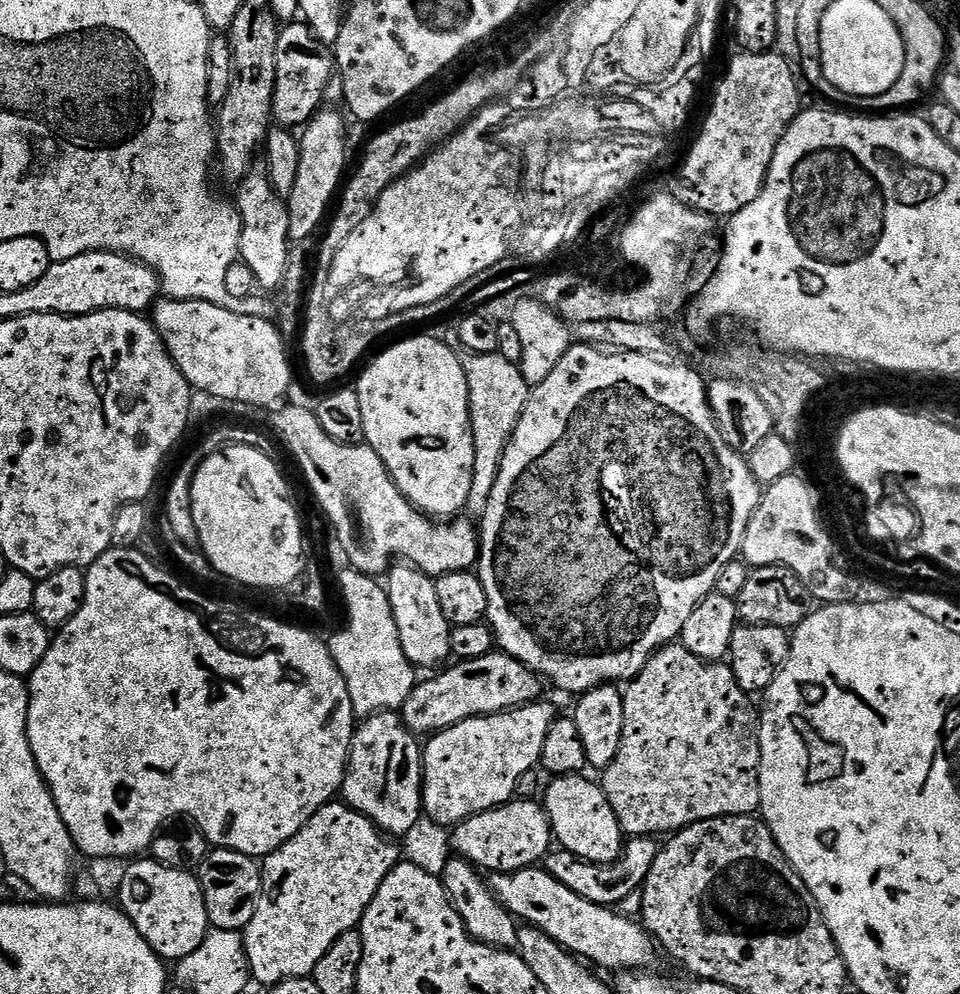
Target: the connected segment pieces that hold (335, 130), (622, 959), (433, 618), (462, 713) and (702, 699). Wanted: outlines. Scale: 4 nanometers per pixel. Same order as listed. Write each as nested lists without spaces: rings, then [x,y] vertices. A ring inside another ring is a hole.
[[[327,110],[317,112],[308,121],[303,132],[304,136],[299,137],[298,179],[294,182],[294,190],[286,198],[292,238],[312,236],[316,232],[316,227],[320,223],[320,227],[325,223],[330,205],[341,191],[342,181],[345,179],[344,159],[348,156],[348,148],[344,145],[344,120],[338,113],[327,112]],[[328,203],[330,203],[329,208]]]
[[[543,867],[495,873],[491,877],[490,887],[500,899],[500,904],[506,906],[506,910],[517,921],[542,930],[567,952],[591,962],[597,969],[648,970],[656,960],[658,945],[645,930],[643,923],[627,916],[619,916],[611,907],[578,898],[574,890],[566,890],[566,886],[545,872]]]
[[[400,562],[387,573],[386,587],[394,610],[394,626],[398,626],[398,638],[402,638],[402,650],[406,650],[408,661],[420,670],[443,665],[443,660],[452,656],[453,627],[446,614],[442,614],[442,606],[438,606],[435,579]]]
[[[499,650],[490,651],[482,658],[461,660],[453,665],[453,668],[445,667],[440,670],[445,672],[437,671],[432,674],[437,676],[432,676],[429,680],[421,679],[410,698],[406,698],[402,715],[404,725],[412,732],[443,732],[458,722],[469,720],[471,716],[493,716],[541,699],[541,676]]]
[[[673,642],[667,644],[664,648],[659,648],[657,652],[646,662],[646,666],[641,672],[635,676],[630,683],[623,689],[624,694],[624,725],[622,726],[622,746],[618,746],[618,754],[614,758],[614,762],[610,762],[610,766],[603,769],[602,787],[606,798],[610,802],[610,806],[614,810],[614,814],[618,818],[620,828],[624,831],[625,837],[628,838],[656,838],[659,832],[668,832],[667,834],[675,834],[682,828],[689,828],[690,825],[696,824],[699,820],[709,820],[710,818],[718,818],[719,816],[750,816],[759,809],[760,806],[760,726],[758,723],[757,705],[752,705],[753,697],[749,693],[742,690],[742,686],[738,686],[738,682],[734,678],[731,667],[724,662],[713,662],[703,660],[694,654],[690,654],[690,650],[684,648],[683,643]]]

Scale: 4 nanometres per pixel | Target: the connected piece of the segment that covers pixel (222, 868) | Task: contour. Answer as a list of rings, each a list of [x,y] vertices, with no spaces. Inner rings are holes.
[[[229,848],[209,851],[208,857],[198,869],[200,889],[206,902],[208,923],[218,930],[234,930],[243,933],[244,927],[254,918],[258,898],[262,890],[262,868],[253,857]]]

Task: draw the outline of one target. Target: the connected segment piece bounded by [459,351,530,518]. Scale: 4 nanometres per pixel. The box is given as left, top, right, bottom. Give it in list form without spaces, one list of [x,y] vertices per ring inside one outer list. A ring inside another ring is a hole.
[[[461,351],[459,357],[462,370],[466,374],[468,413],[474,438],[474,474],[470,482],[470,498],[466,512],[469,517],[479,518],[486,514],[486,502],[490,502],[494,482],[498,482],[498,470],[502,466],[504,451],[514,434],[514,426],[518,426],[518,418],[522,418],[530,385],[520,373],[519,364],[506,362],[506,358],[499,354]]]

